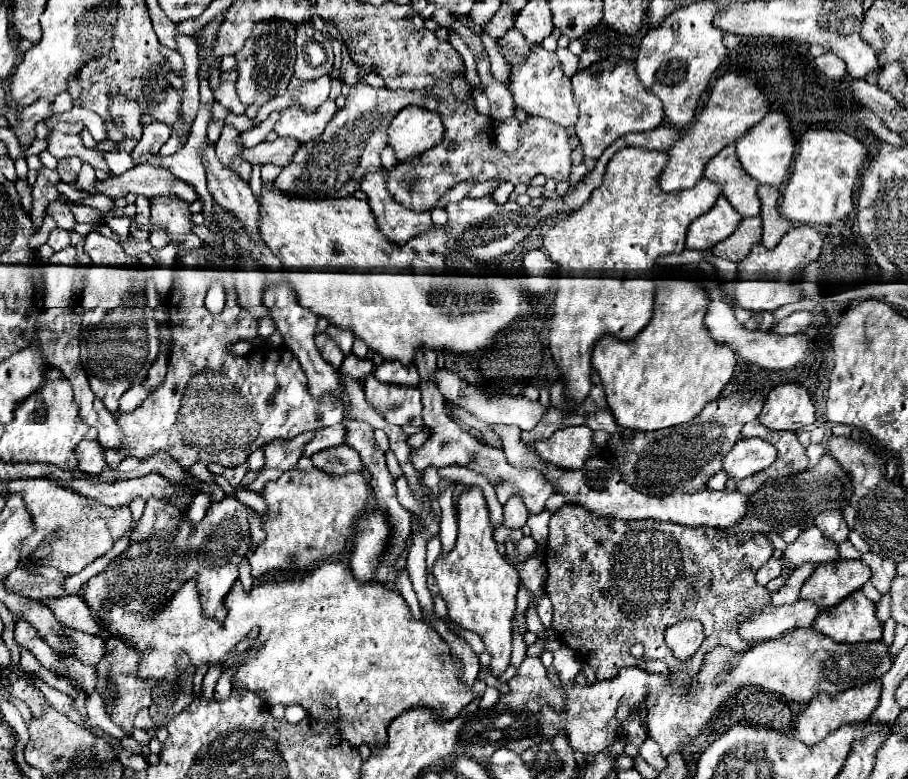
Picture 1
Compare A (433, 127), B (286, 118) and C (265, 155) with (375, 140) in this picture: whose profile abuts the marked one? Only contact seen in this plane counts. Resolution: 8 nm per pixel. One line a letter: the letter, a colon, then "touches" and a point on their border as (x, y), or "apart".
A: touches (396, 115)
B: touches (322, 130)
C: touches (293, 155)

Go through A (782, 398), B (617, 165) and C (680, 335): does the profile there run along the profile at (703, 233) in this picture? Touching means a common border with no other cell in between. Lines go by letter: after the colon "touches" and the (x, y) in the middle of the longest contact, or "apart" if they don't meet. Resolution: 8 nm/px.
A: apart
B: touches (696, 218)
C: apart

